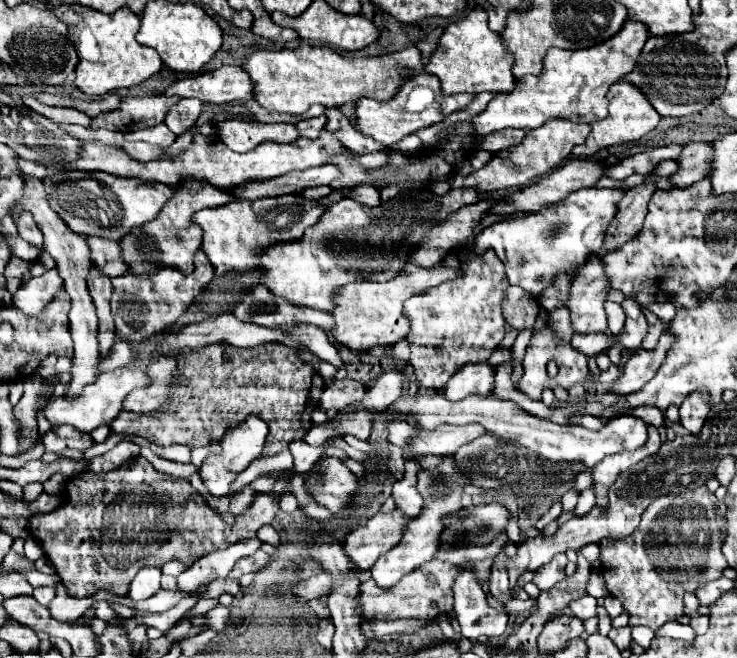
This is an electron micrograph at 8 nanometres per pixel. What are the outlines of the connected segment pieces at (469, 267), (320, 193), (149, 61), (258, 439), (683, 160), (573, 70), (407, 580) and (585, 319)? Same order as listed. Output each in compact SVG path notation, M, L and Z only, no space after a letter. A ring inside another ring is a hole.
M489 249L483 257L469 257L469 263L461 265L461 277L429 287L421 295L405 301L403 313L411 323L405 339L411 347L409 361L415 369L417 383L427 389L445 387L449 377L463 365L487 361L491 357L505 337L501 301L507 287L509 281L503 263L495 251Z
M319 185L319 187L309 187L309 189L303 189L299 195L301 195L303 199L307 199L307 201L317 201L317 199L321 199L321 197L325 197L325 195L329 195L329 193L331 193L331 189L329 189L329 187Z
M71 3L57 7L55 15L59 15L59 19L65 21L69 27L69 37L73 39L79 53L79 65L75 69L77 75L75 85L87 95L105 95L113 89L131 87L155 75L163 65L155 49L149 49L135 41L141 19L127 7L107 15L95 9L87 9L79 3Z
M249 415L245 421L241 421L235 427L229 427L225 431L225 435L221 437L219 445L221 445L221 453L211 453L205 457L203 465L199 467L199 477L203 481L203 485L207 487L207 491L211 495L223 497L227 495L227 485L237 477L237 473L241 473L243 469L247 469L247 465L261 455L263 451L263 443L267 437L267 423L261 421L257 415Z
M687 143L677 155L679 169L669 177L673 187L689 187L695 181L701 181L709 175L707 159L711 155L711 143Z
M627 19L623 29L601 45L579 51L549 49L543 57L541 75L525 75L515 81L515 89L511 93L495 95L487 109L475 115L473 126L479 135L485 135L507 127L531 131L549 119L567 119L575 123L593 123L597 119L605 119L609 87L631 73L647 37L649 35L643 23Z
M431 559L427 565L421 565L413 573L407 573L407 577L401 577L397 585L391 589L379 587L373 579L365 581L361 585L359 605L363 607L365 619L403 619L403 617L415 617L415 619L435 619L437 615L449 611L449 599L453 599L451 583L455 581L455 563L447 563L441 559Z
M591 257L579 273L569 275L571 289L567 309L571 311L571 327L573 333L605 333L607 331L607 315L605 315L605 299L609 289L609 279L605 277L603 263L597 257Z

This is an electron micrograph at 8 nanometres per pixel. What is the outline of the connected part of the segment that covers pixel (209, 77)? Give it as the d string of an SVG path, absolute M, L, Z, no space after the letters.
M233 65L197 73L175 81L163 91L165 97L195 97L201 103L229 103L235 99L253 99L253 83L247 73Z

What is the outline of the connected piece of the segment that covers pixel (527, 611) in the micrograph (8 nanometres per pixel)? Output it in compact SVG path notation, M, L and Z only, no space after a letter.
M533 598L526 601L509 599L504 603L505 611L514 616L516 623L522 623L536 609L536 600Z

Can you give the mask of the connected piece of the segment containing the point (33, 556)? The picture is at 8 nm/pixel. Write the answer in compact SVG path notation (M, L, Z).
M29 535L27 541L25 541L25 555L27 555L31 561L37 561L37 559L45 557L45 553L43 553L43 549L41 549L41 543L35 541L33 535Z

